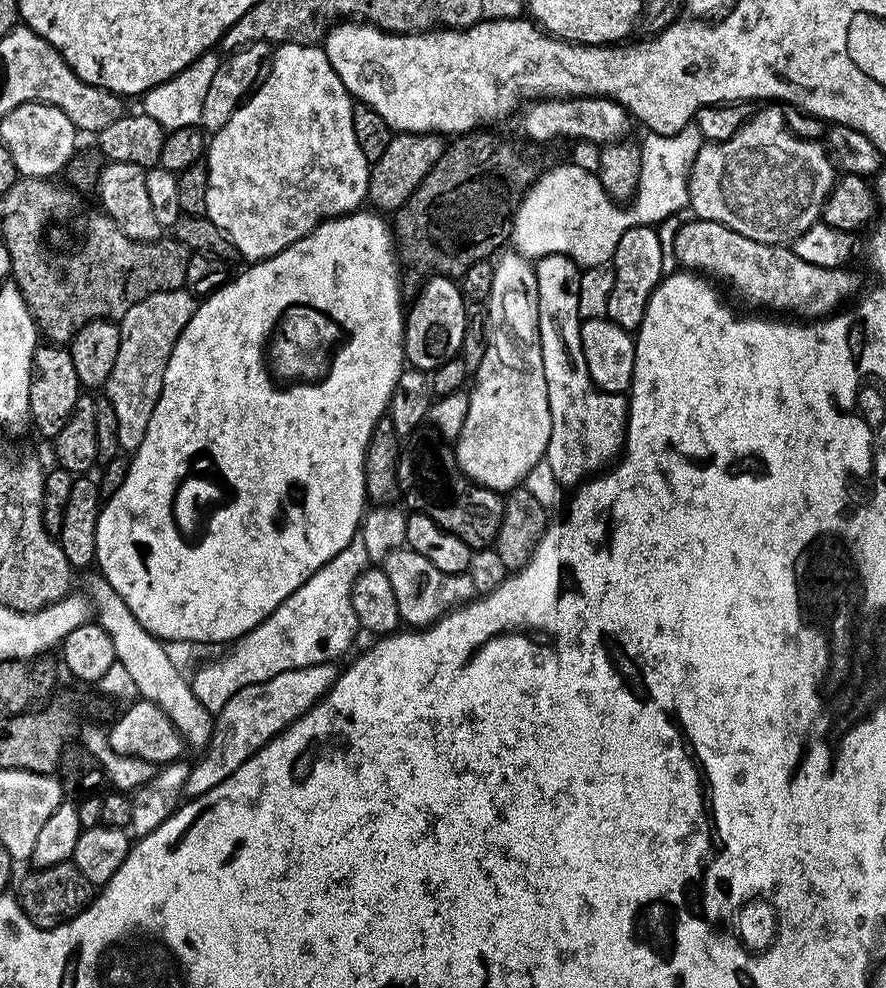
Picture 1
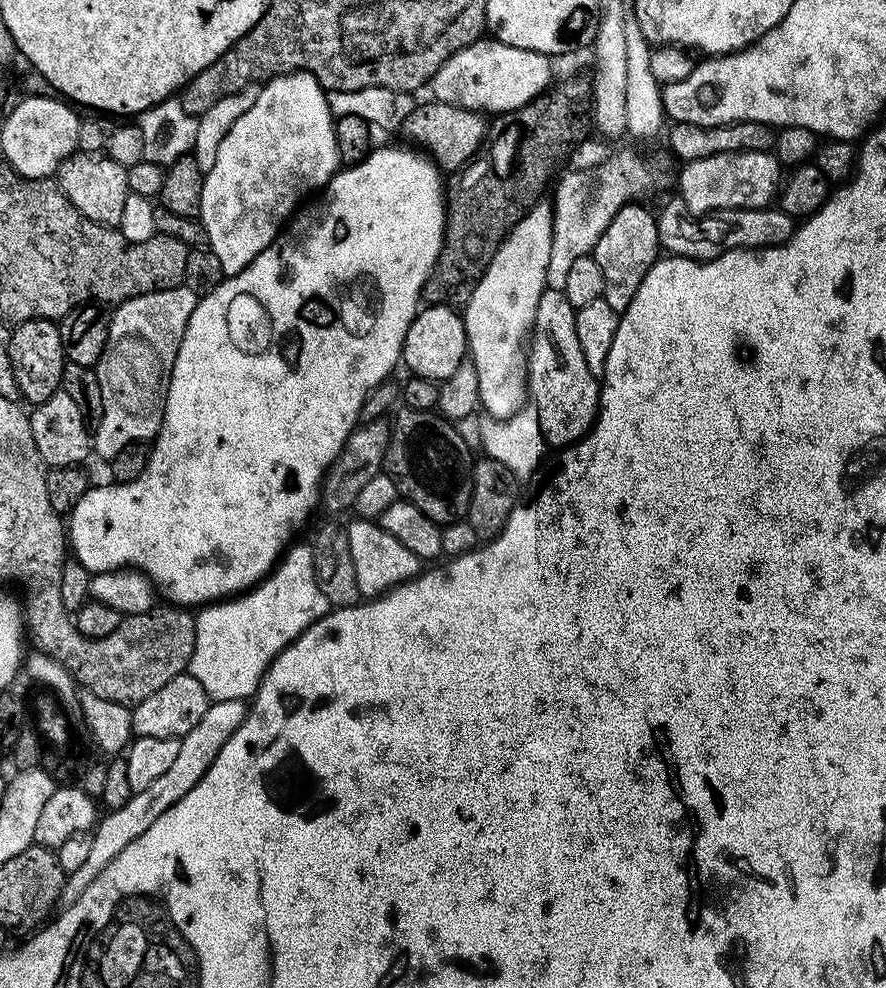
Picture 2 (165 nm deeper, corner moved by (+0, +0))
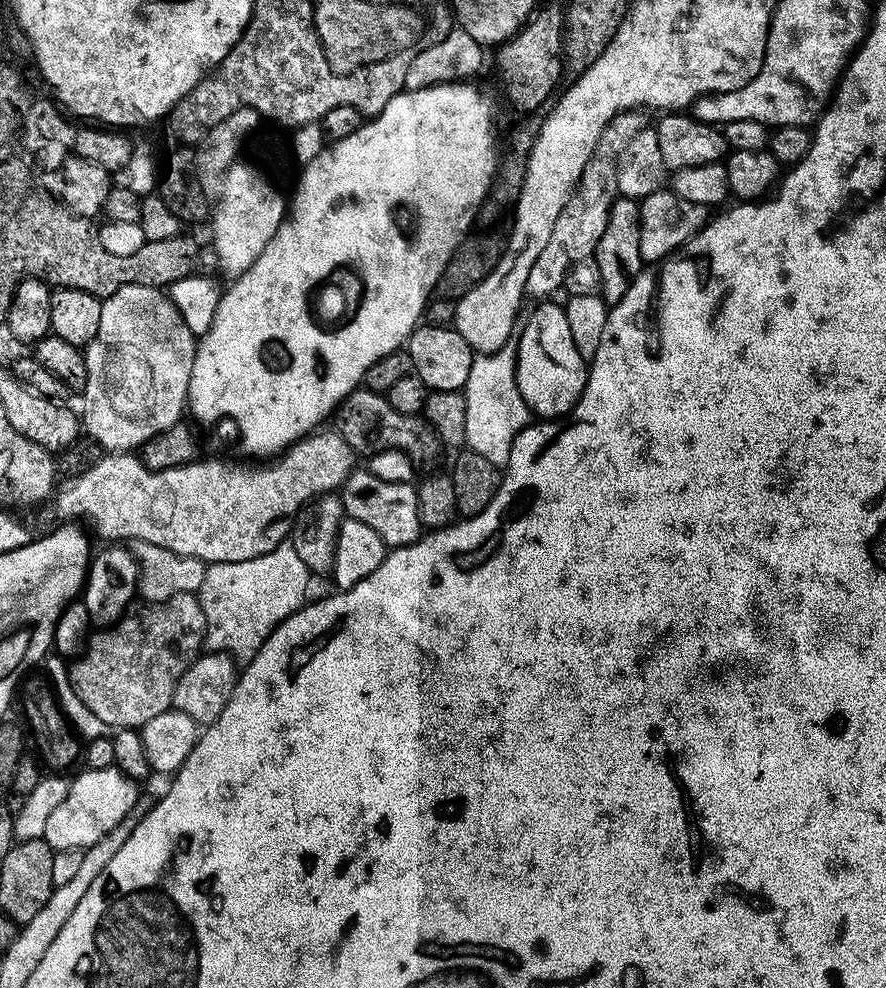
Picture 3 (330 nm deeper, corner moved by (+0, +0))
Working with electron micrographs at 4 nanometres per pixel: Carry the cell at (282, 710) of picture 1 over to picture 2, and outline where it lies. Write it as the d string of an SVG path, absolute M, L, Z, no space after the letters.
M243 699L209 703L202 722L198 722L198 726L194 726L194 730L190 730L180 740L178 758L174 758L170 770L166 770L166 774L162 774L162 778L154 778L154 782L150 782L150 786L146 786L146 790L133 792L132 797L126 802L126 806L113 808L104 814L108 816L99 817L90 836L86 862L82 862L80 869L71 873L70 888L72 884L73 893L83 892L84 887L111 860L118 858L118 854L122 854L122 850L126 850L126 846L130 846L130 842L134 842L134 838L146 834L146 830L150 830L150 826L154 826L154 822L158 822L158 818L162 818L162 814L166 810L170 810L170 806L174 806L187 792L194 790L194 786L208 773L208 767L214 762L220 748L232 737L232 733L244 720L245 715L246 704Z

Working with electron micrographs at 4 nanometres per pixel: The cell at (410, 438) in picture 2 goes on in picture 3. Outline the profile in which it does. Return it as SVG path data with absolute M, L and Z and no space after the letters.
M365 386L354 389L336 405L335 420L334 431L346 438L353 452L364 458L387 448L397 448L410 457L413 465L420 466L434 463L442 451L439 437L423 415L398 414L398 410L390 406L387 395L372 392Z

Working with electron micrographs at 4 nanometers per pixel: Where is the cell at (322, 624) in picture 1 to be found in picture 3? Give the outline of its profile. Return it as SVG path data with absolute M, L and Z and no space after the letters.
M284 541L258 558L238 563L216 563L209 565L204 572L203 584L199 590L200 605L208 622L205 636L205 649L209 652L226 652L239 665L246 665L253 660L262 641L271 634L273 629L302 608L307 601L308 567L294 550L291 541Z

